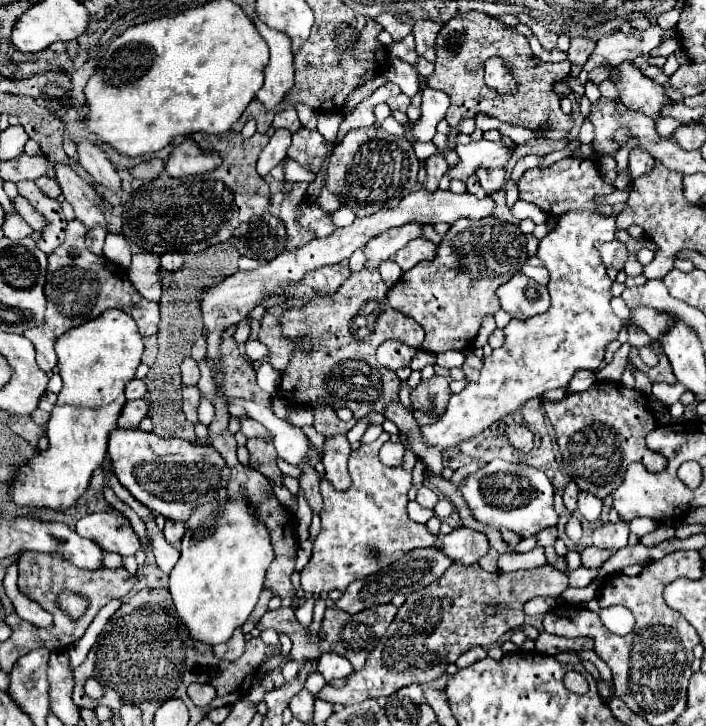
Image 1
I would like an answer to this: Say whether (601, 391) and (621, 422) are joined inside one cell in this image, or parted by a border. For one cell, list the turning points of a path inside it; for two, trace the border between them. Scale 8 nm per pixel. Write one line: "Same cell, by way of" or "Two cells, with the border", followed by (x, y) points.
Same cell, by way of (611, 405)

